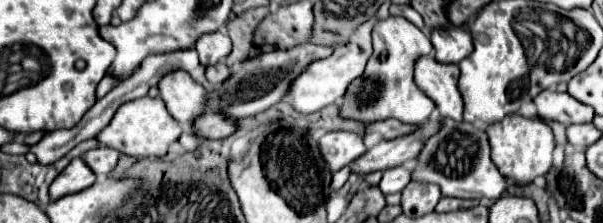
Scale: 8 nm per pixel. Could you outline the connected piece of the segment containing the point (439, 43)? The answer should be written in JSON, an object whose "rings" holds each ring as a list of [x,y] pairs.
{"rings":[[[437,28],[431,32],[431,42],[433,58],[441,64],[459,64],[473,52],[473,42],[465,28]]]}

